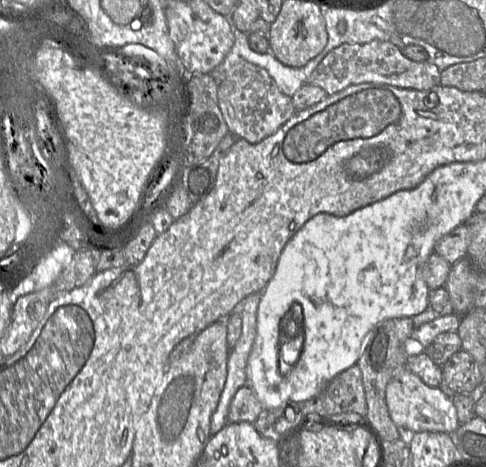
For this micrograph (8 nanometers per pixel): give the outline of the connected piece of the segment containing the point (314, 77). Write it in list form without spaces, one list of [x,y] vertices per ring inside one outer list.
[[[372,41],[365,44],[344,44],[331,51],[308,77],[307,83],[323,89],[327,95],[336,94],[351,85],[363,83],[385,84],[400,89],[424,91],[440,85],[440,70],[429,62],[413,62],[407,59],[400,48],[390,42]]]

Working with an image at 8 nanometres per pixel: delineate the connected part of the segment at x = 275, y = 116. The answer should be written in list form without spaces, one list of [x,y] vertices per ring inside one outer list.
[[[250,62],[234,64],[215,80],[219,107],[229,132],[250,143],[258,143],[274,133],[296,111],[292,98],[282,93],[267,70]]]

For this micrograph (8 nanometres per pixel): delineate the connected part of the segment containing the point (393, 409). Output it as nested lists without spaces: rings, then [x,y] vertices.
[[[404,368],[388,383],[386,404],[391,419],[404,434],[424,431],[452,434],[460,425],[452,397],[441,387],[431,387],[425,384],[408,368]]]

